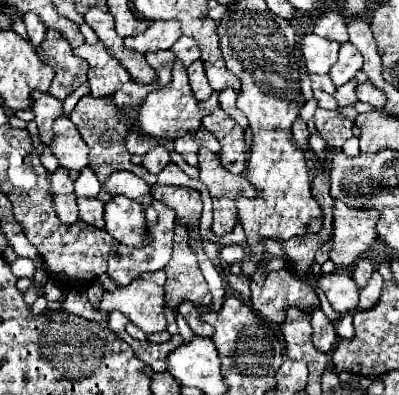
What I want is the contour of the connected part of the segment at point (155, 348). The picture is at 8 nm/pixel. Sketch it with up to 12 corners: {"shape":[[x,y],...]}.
{"shape":[[119,335],[153,371],[167,371],[165,355],[183,343],[173,335],[167,343],[147,343]]}

